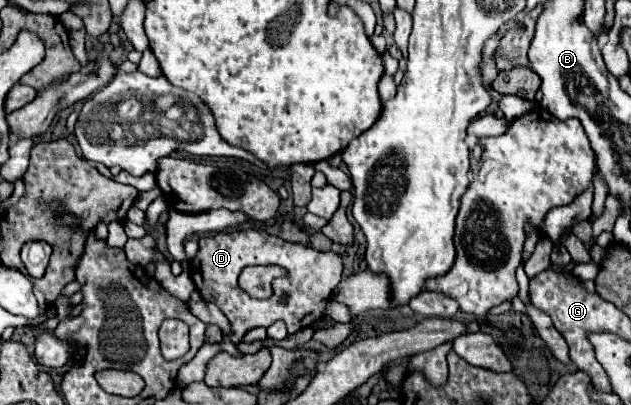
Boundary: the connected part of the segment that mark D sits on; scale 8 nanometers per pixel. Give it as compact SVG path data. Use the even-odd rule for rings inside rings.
M219 231L199 239L199 251L191 261L189 273L205 301L213 301L231 321L231 341L239 343L243 333L251 327L269 327L283 319L289 333L311 327L325 315L325 307L333 297L335 287L341 281L343 263L337 253L315 251L305 245L289 243L281 237L273 237L265 231ZM247 265L283 265L289 275L275 281L275 293L269 299L249 297L239 285L237 277Z

